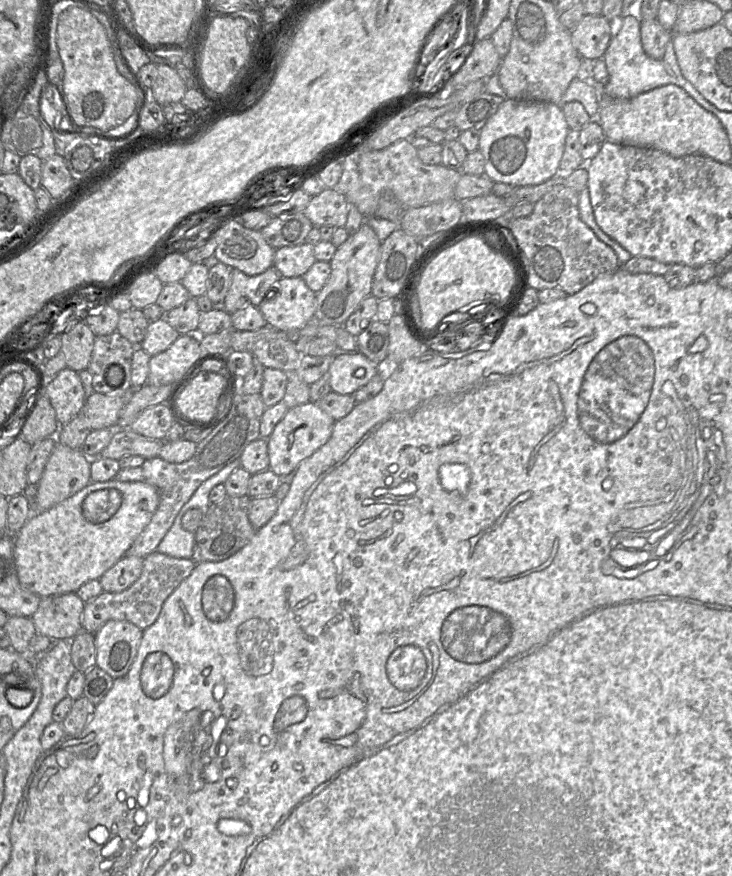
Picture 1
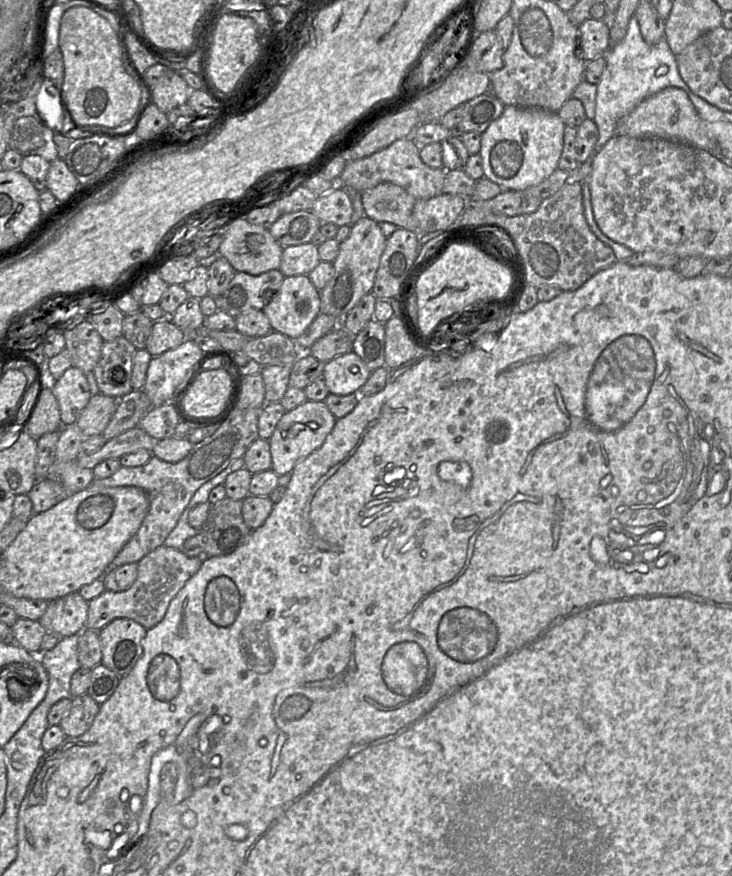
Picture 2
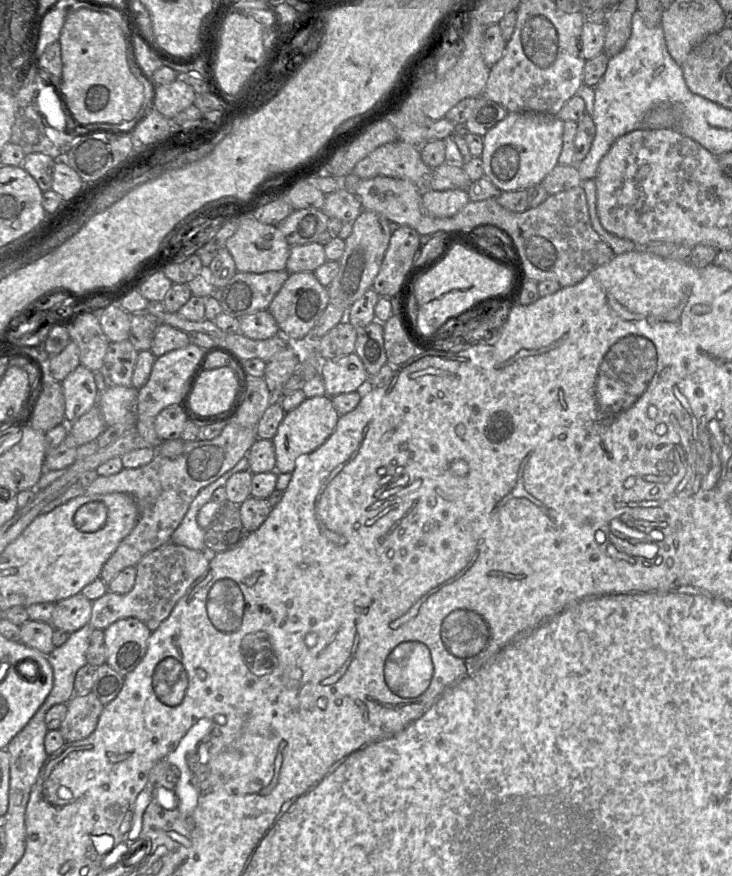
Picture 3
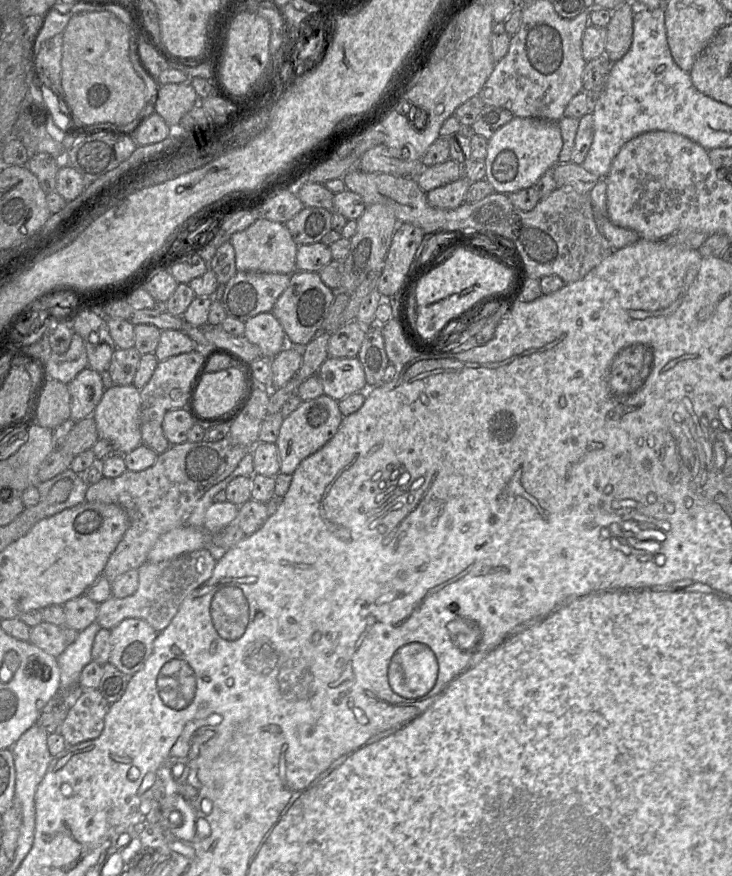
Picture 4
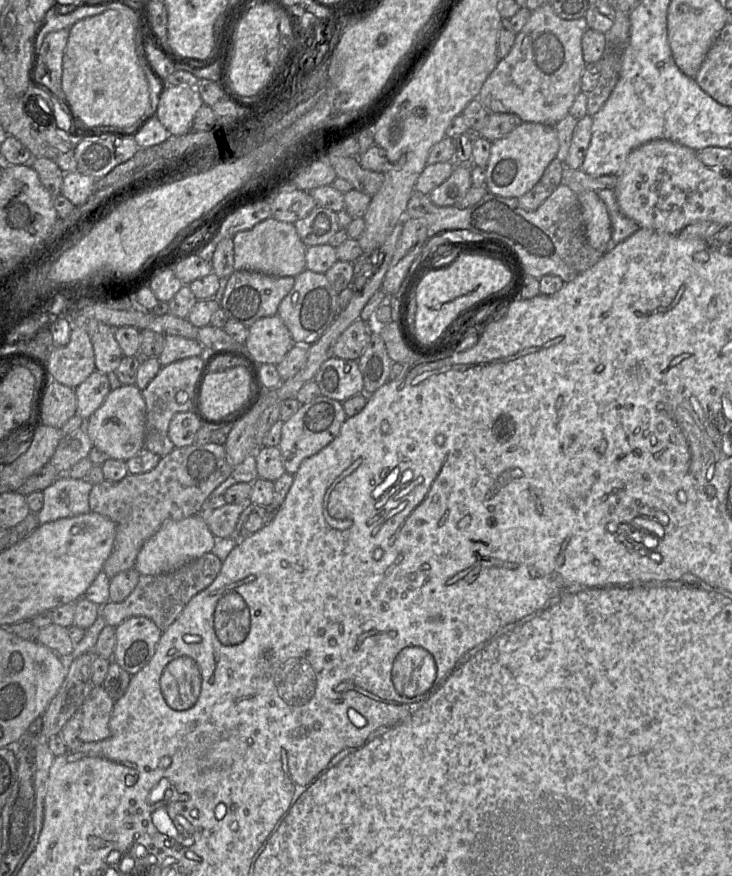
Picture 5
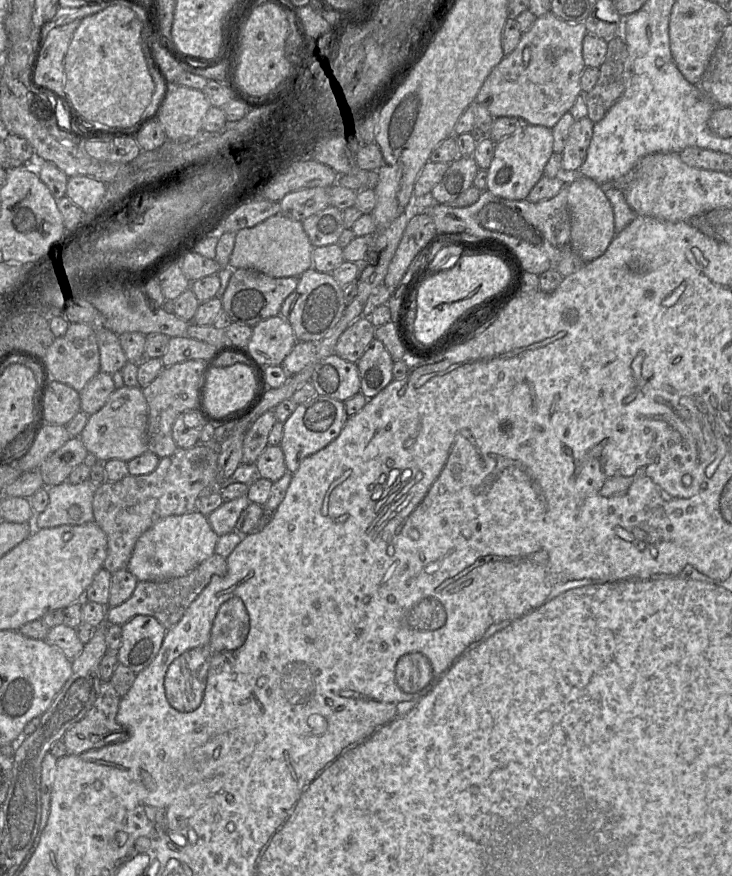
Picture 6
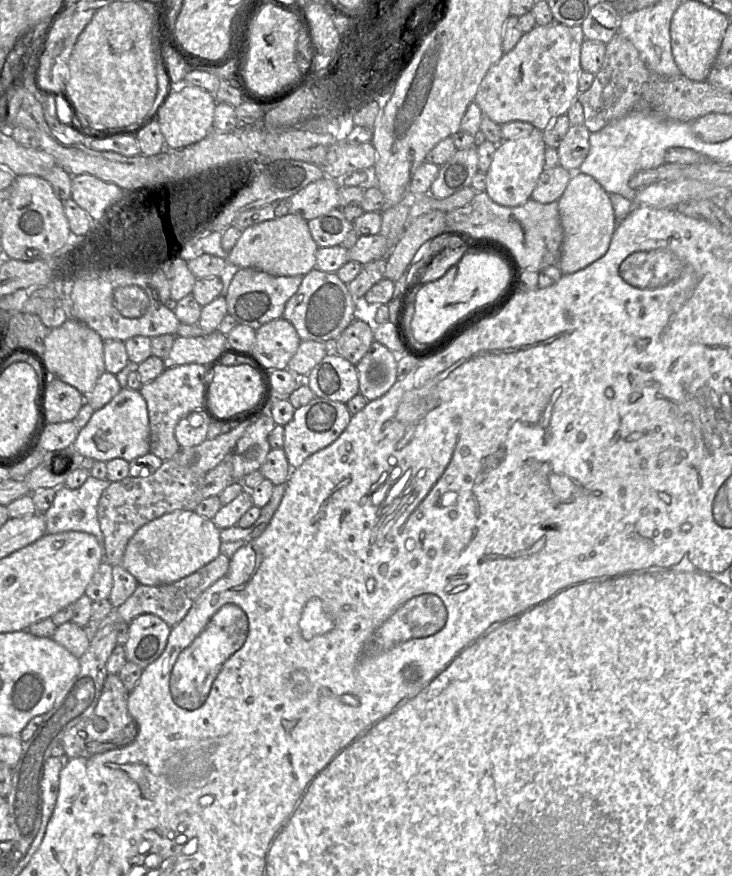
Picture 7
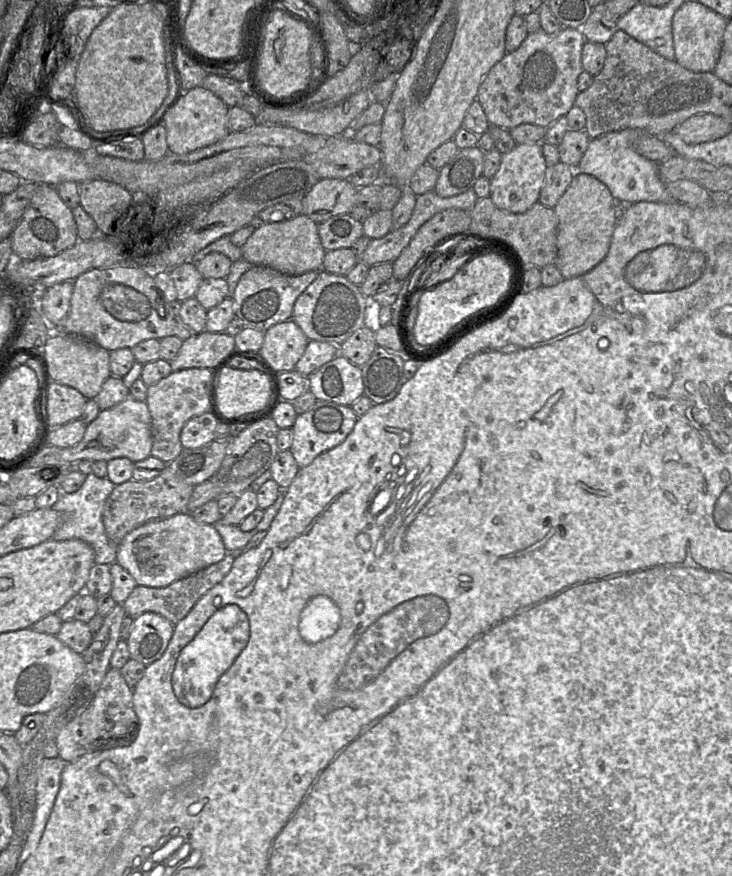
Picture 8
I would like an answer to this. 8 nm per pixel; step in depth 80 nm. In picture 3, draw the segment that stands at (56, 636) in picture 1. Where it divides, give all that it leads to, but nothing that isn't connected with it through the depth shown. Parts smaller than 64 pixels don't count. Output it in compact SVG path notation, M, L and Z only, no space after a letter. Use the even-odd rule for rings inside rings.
M80 593L55 603L50 624L54 629L72 634L87 625L91 618L93 601Z

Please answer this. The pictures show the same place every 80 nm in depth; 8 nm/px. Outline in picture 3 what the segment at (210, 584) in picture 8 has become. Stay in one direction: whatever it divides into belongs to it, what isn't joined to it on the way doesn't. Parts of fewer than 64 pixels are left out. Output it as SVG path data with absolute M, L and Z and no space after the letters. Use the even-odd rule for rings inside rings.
M168 542L145 555L135 567L136 580L129 593L107 591L93 601L89 621L92 627L105 630L120 619L137 618L153 632L170 615L188 588L208 571L209 561L202 551Z

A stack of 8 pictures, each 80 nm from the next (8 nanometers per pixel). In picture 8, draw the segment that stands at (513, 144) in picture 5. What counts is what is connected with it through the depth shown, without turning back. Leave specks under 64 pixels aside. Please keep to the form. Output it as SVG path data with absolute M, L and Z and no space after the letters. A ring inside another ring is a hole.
M541 143L517 144L501 156L499 169L490 179L490 199L501 210L516 214L526 212L538 202L546 168Z

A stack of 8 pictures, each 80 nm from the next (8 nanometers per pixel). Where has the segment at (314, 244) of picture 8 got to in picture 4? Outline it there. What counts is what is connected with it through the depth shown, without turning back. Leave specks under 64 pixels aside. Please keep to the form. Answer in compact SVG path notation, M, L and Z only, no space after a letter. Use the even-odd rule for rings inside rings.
M265 218L257 219L246 229L235 232L229 239L235 251L237 271L256 271L274 274L293 274L296 269L298 245L286 225Z

